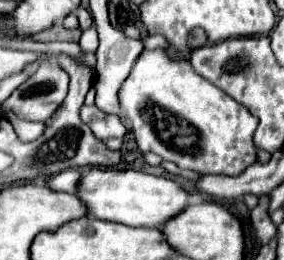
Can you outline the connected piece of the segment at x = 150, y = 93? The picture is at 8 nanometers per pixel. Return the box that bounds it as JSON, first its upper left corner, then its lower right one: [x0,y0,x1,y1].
[119,48,256,176]

